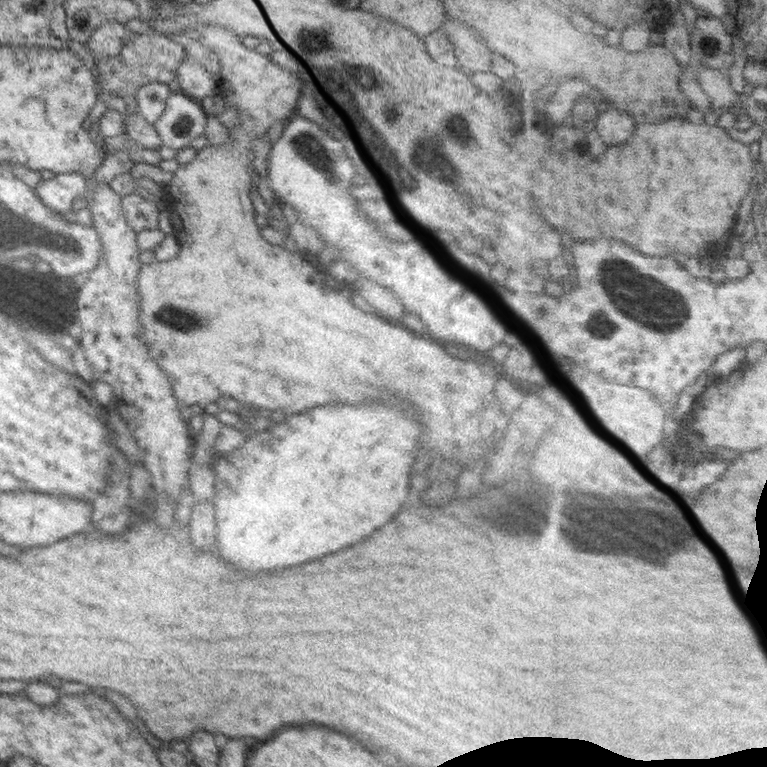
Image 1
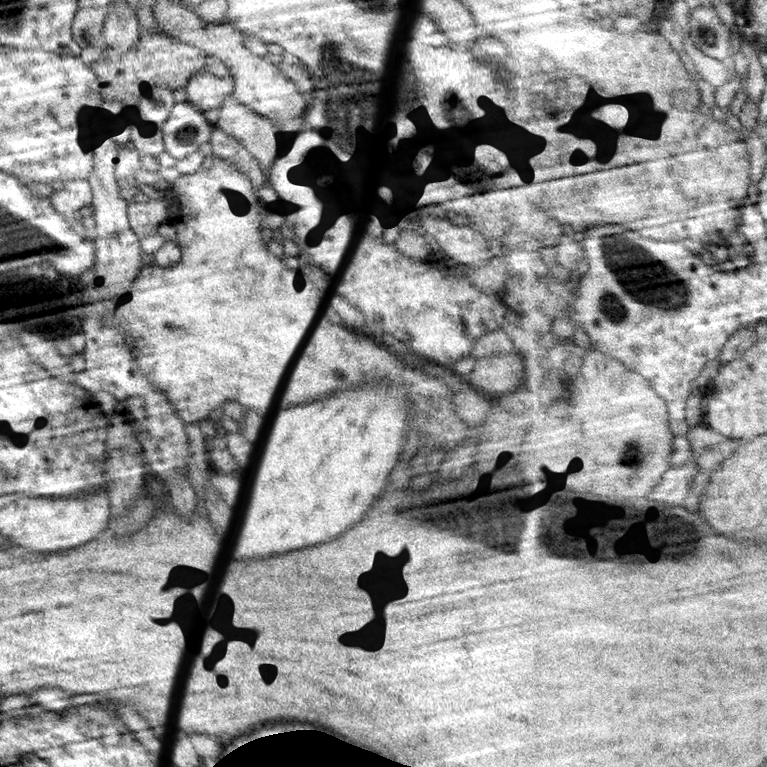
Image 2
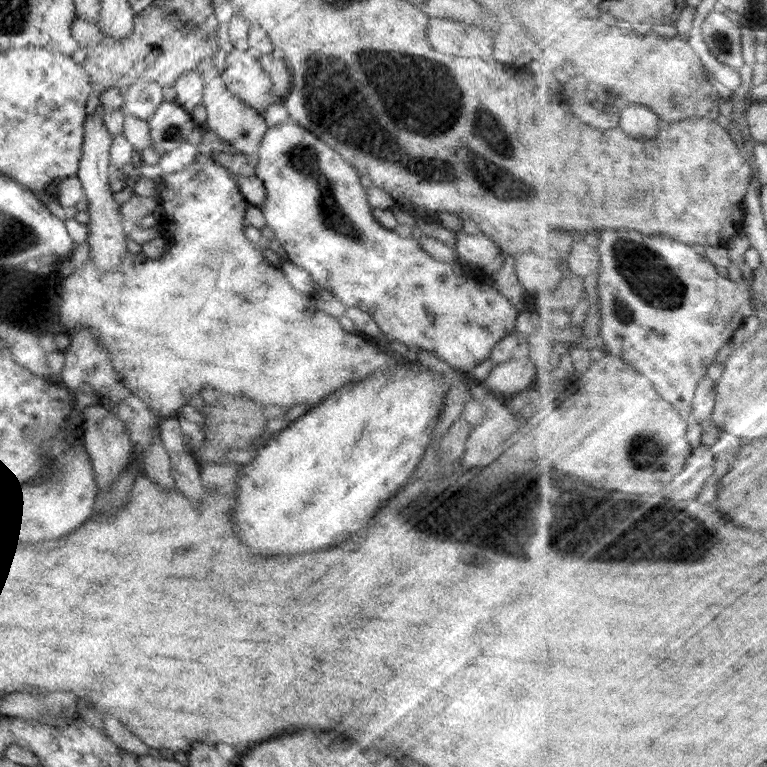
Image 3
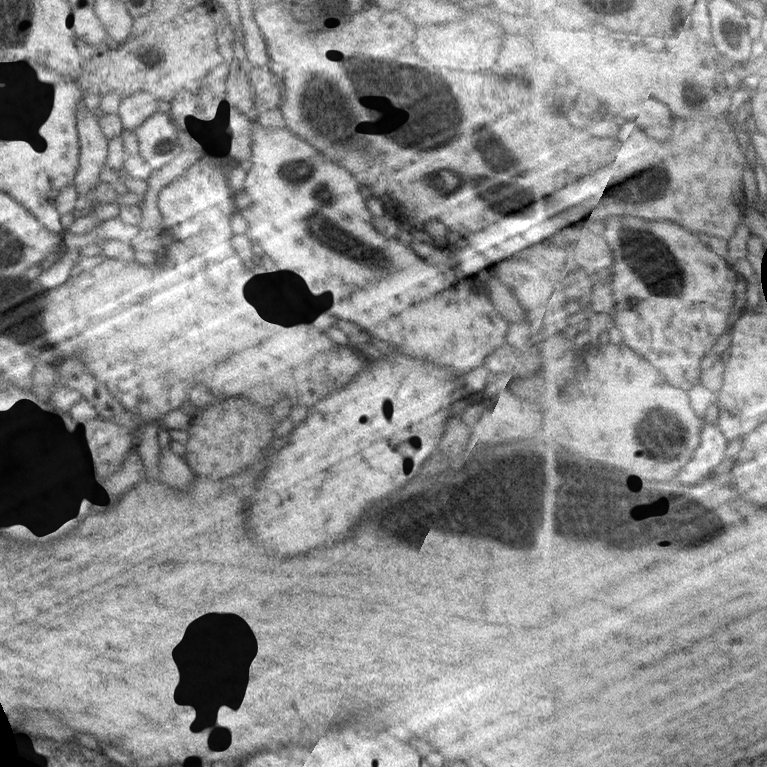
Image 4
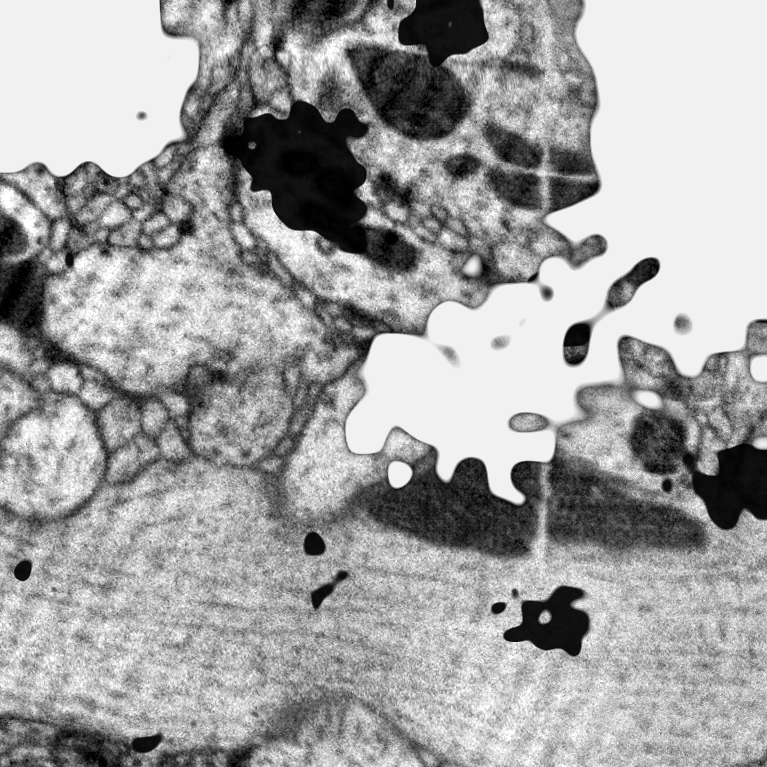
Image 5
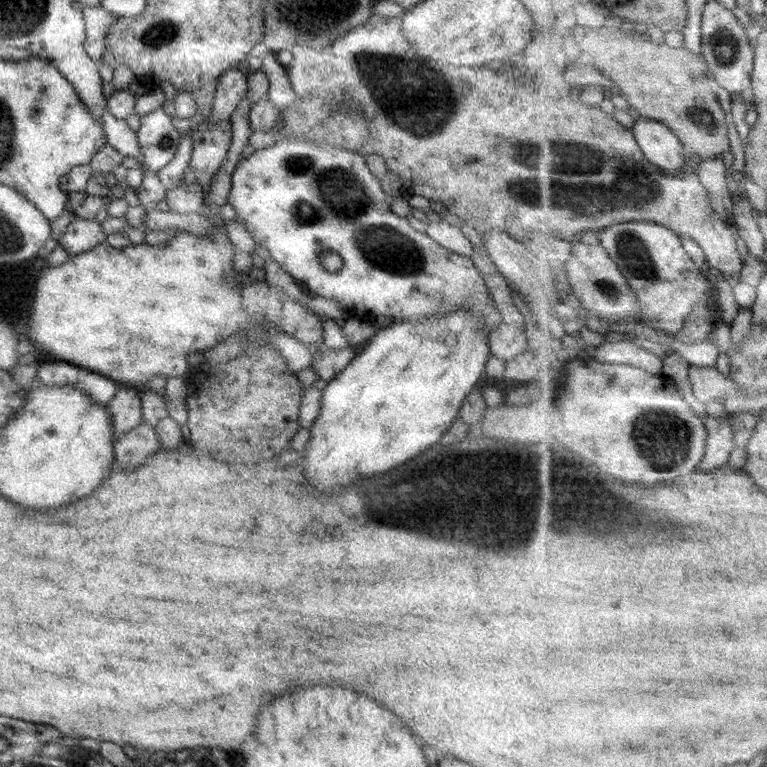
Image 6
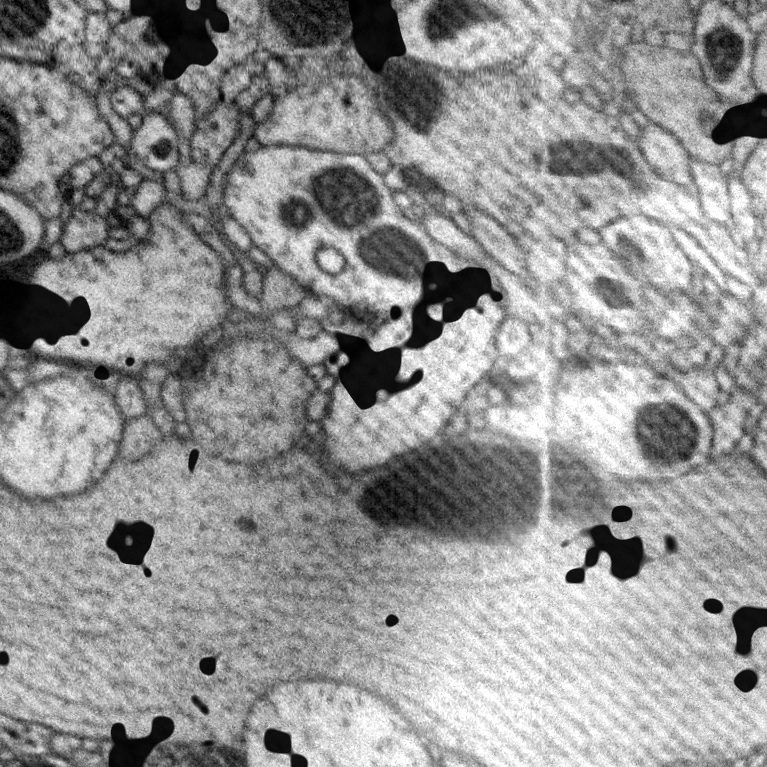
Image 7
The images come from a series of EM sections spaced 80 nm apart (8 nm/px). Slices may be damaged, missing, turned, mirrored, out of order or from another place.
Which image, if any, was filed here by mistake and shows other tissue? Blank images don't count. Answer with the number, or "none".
none

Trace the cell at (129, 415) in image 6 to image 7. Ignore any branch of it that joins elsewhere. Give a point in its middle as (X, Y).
(129, 401)

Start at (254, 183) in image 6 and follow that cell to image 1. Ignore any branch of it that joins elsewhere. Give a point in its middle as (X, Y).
(307, 171)

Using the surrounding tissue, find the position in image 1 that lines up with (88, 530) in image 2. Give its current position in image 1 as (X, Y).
(76, 522)

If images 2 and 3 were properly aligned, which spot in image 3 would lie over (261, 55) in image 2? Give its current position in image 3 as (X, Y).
(245, 50)

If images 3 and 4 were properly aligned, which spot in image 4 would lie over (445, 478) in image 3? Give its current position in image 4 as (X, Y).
(439, 490)

